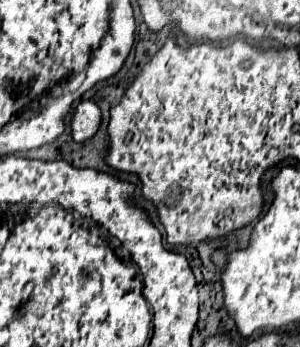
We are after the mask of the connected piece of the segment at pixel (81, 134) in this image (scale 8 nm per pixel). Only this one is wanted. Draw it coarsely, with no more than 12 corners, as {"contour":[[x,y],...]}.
{"contour":[[82,100],[72,116],[72,138],[90,140],[102,122],[94,100]]}

